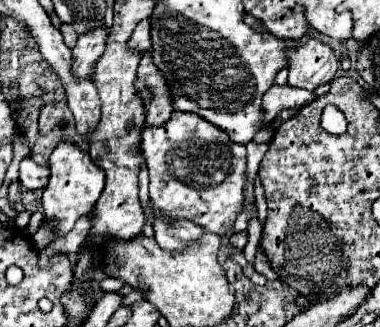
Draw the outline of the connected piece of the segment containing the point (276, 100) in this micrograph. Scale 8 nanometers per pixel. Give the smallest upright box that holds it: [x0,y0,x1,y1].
[263,86,315,122]

